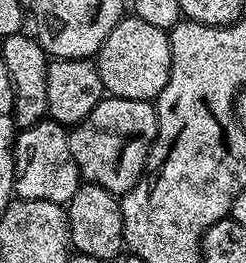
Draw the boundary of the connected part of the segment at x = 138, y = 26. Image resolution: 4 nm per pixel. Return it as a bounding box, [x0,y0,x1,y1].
[96,17,172,100]

